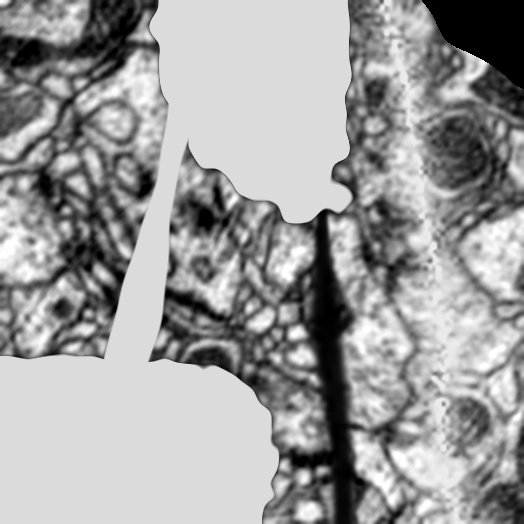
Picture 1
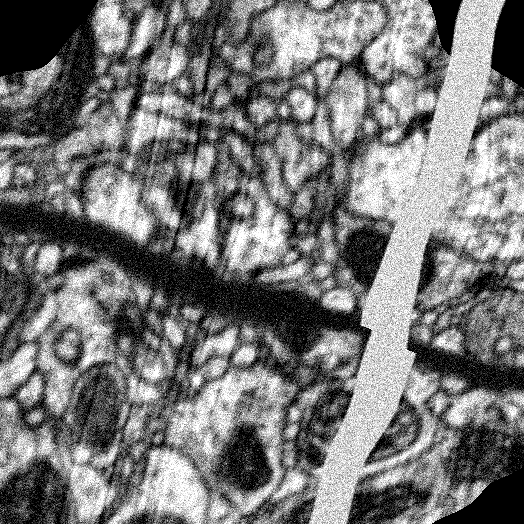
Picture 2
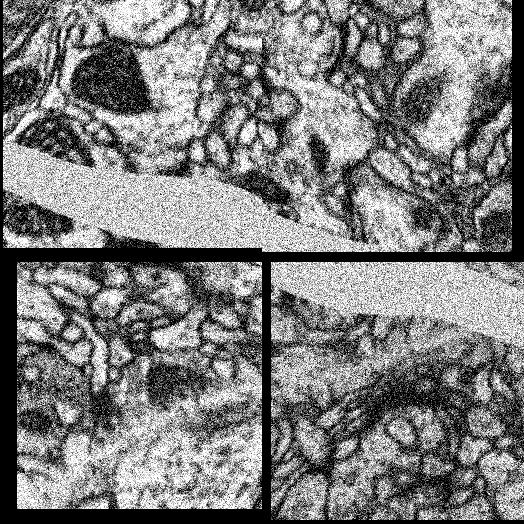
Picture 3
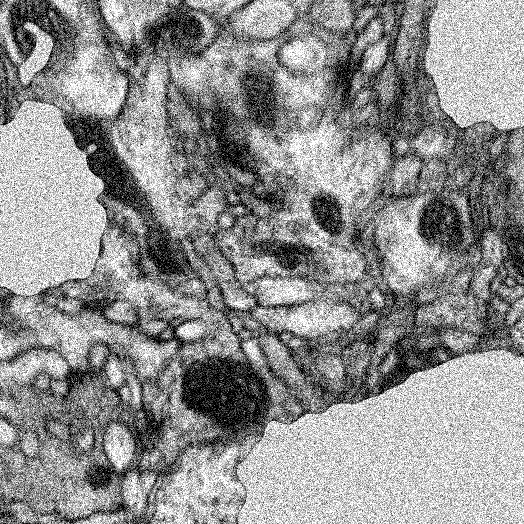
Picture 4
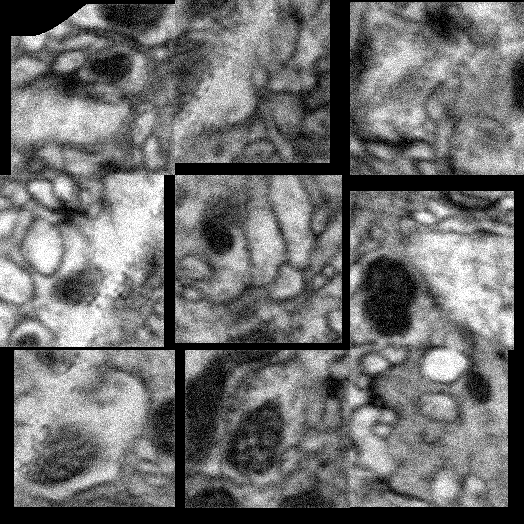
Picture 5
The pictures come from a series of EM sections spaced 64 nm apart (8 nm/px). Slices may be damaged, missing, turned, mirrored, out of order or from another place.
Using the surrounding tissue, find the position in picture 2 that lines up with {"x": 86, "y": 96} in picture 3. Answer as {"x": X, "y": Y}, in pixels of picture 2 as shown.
{"x": 261, "y": 462}

